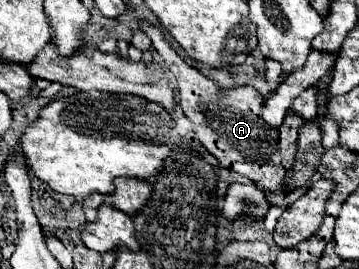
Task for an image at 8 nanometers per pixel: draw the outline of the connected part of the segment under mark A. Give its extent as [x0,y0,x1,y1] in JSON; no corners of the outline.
[139,22,303,194]

